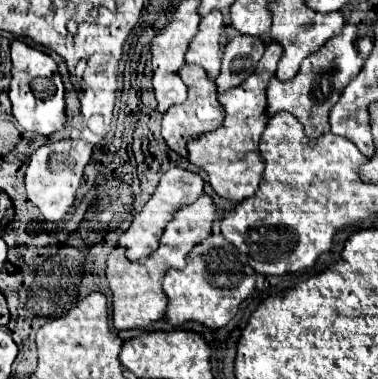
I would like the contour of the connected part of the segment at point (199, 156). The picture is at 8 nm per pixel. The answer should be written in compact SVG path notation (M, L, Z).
M276 40L268 42L266 52L258 62L256 70L240 86L226 90L218 96L220 104L226 110L224 124L216 132L202 134L200 138L188 142L188 160L208 172L208 182L222 198L246 200L260 186L264 160L258 152L258 144L260 144L260 134L266 130L268 122L272 120L272 114L268 114L266 110L266 86L270 78L274 78L282 54L284 48Z

